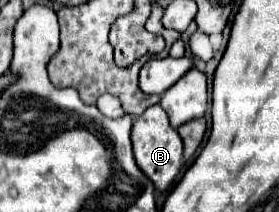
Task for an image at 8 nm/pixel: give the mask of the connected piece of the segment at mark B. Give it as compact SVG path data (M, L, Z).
M159 104L149 106L135 122L131 130L131 142L133 142L133 154L137 166L143 170L143 174L155 184L157 190L167 190L175 178L181 172L183 166L183 142L179 138L179 132L171 128L167 114Z

